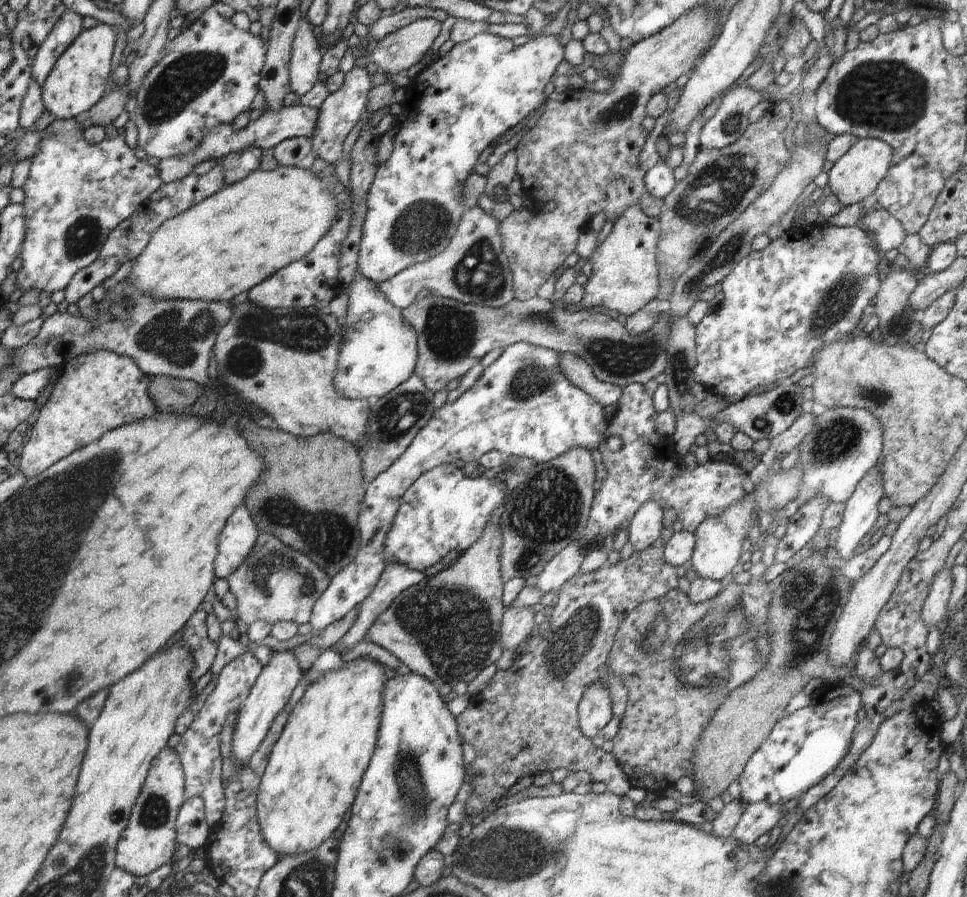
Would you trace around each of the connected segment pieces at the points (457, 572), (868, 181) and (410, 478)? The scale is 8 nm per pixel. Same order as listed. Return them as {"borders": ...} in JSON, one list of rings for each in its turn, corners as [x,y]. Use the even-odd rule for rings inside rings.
{"borders":[[[[508,488],[504,502],[492,512],[484,528],[484,534],[466,552],[461,553],[452,566],[406,588],[396,600],[392,601],[386,612],[380,614],[376,622],[368,628],[364,640],[389,650],[400,662],[406,664],[412,673],[422,675],[432,682],[442,682],[453,687],[458,682],[469,683],[488,664],[496,662],[504,652],[500,646],[501,620],[506,609],[502,604],[504,582],[500,570],[500,548],[502,548],[500,516],[506,500],[508,500]]],[[[857,139],[828,171],[827,192],[834,195],[843,207],[856,204],[874,194],[878,184],[884,180],[892,160],[893,150],[889,144],[878,139]]],[[[518,342],[506,347],[503,349],[502,356],[483,370],[473,387],[454,402],[446,403],[434,411],[428,424],[422,427],[406,452],[388,470],[378,474],[371,481],[364,481],[365,497],[358,515],[360,530],[358,554],[352,564],[348,564],[344,570],[340,570],[334,578],[331,578],[328,588],[314,604],[309,620],[310,626],[312,626],[311,630],[324,630],[327,626],[340,620],[374,590],[374,586],[386,566],[384,540],[388,536],[388,530],[392,528],[402,495],[425,472],[443,464],[454,465],[452,463],[454,460],[477,461],[481,455],[490,452],[490,450],[496,450],[508,456],[526,457],[534,460],[536,464],[546,464],[550,460],[564,456],[564,453],[572,448],[584,448],[584,450],[592,452],[600,446],[600,442],[605,440],[604,432],[611,423],[606,418],[604,406],[600,402],[596,402],[592,396],[588,396],[587,392],[576,388],[570,379],[564,376],[560,366],[558,353],[548,348],[526,342]]]]}

